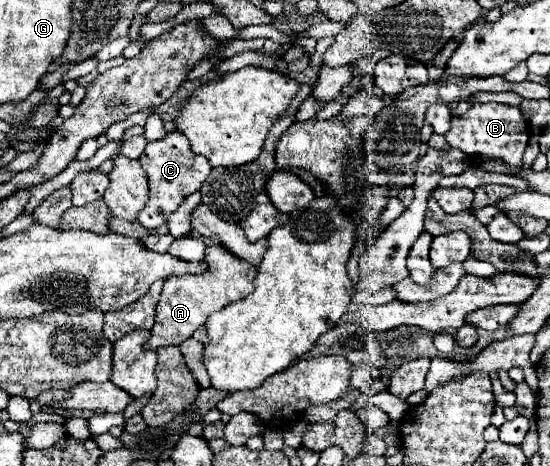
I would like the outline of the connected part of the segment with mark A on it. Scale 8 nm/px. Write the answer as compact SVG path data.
M210 245L204 261L208 263L208 271L204 275L182 275L164 281L164 289L156 305L156 323L152 325L150 339L144 343L144 347L158 349L164 345L180 345L206 323L208 315L244 299L244 295L250 295L254 289L256 271L248 263L242 263L242 259L236 259L232 253L222 251L222 247Z

